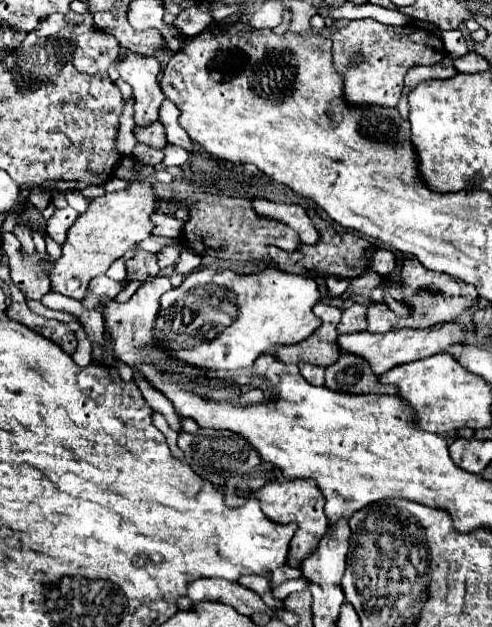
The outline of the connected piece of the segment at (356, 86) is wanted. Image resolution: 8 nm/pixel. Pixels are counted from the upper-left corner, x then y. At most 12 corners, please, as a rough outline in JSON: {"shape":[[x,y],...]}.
{"shape":[[352,20],[332,34],[354,104],[396,106],[406,70],[444,58],[416,24]]}

